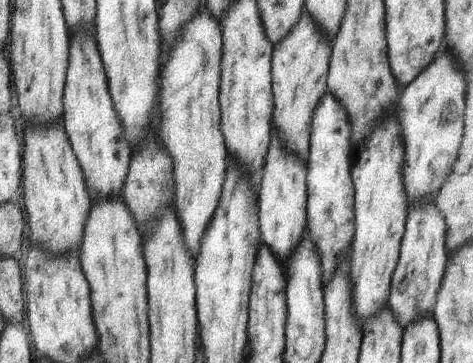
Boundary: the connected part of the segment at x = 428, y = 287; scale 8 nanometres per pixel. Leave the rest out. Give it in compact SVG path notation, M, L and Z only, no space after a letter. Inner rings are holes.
M430 199L421 205L414 205L408 212L406 235L402 240L401 255L394 272L390 300L387 304L396 321L404 329L421 321L422 317L433 316L450 262L446 248L447 223L438 206L435 200Z

